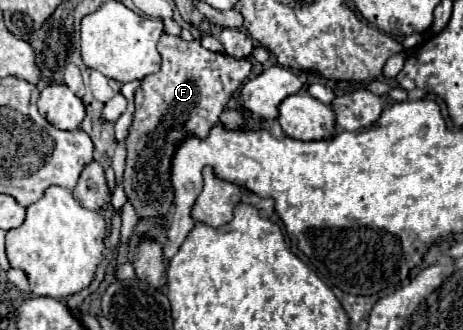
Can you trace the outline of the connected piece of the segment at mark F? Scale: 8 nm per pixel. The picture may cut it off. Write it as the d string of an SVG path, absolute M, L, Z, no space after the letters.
M164 33L158 41L158 51L162 55L160 71L144 77L140 89L136 91L136 113L134 113L134 123L130 127L130 137L126 141L128 157L126 157L126 171L124 171L124 191L132 201L132 205L136 207L138 217L156 217L156 213L168 213L170 217L174 213L172 187L168 181L168 165L176 149L176 141L180 141L184 133L206 137L208 129L218 123L218 117L224 111L232 93L244 83L244 79L252 71L248 59L236 59L226 53L208 51L200 45L198 39L184 41L182 37Z

